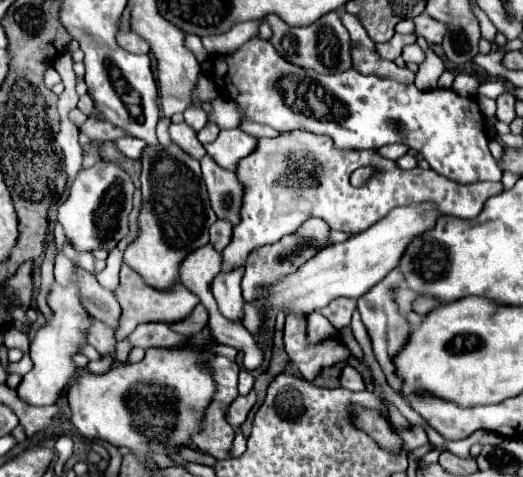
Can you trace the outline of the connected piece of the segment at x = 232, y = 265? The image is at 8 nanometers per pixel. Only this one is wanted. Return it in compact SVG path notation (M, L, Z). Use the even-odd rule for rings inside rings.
M289 131L275 139L259 139L257 151L245 157L237 167L237 177L245 187L245 197L241 223L233 227L233 241L223 251L221 271L225 273L243 267L253 249L277 243L309 217L327 221L335 231L357 235L381 221L395 207L435 201L447 215L475 219L483 209L483 203L503 189L501 183L487 181L459 185L430 168L427 171L421 171L419 167L403 171L395 161L379 157L375 151L339 151L329 137L309 131ZM357 167L375 169L369 181L359 189L349 183L349 175Z

